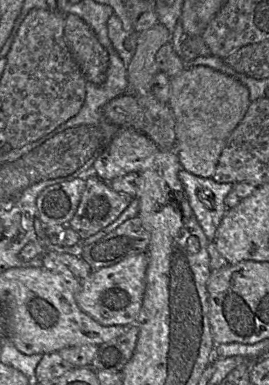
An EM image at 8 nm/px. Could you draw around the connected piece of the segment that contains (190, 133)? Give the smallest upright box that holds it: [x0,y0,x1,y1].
[167,67,251,178]

